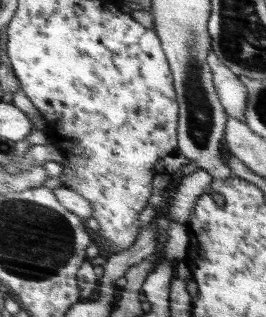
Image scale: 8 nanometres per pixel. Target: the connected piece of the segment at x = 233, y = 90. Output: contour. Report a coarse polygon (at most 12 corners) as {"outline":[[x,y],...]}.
{"outline":[[209,54],[219,100],[231,117],[244,122],[247,87]]}

